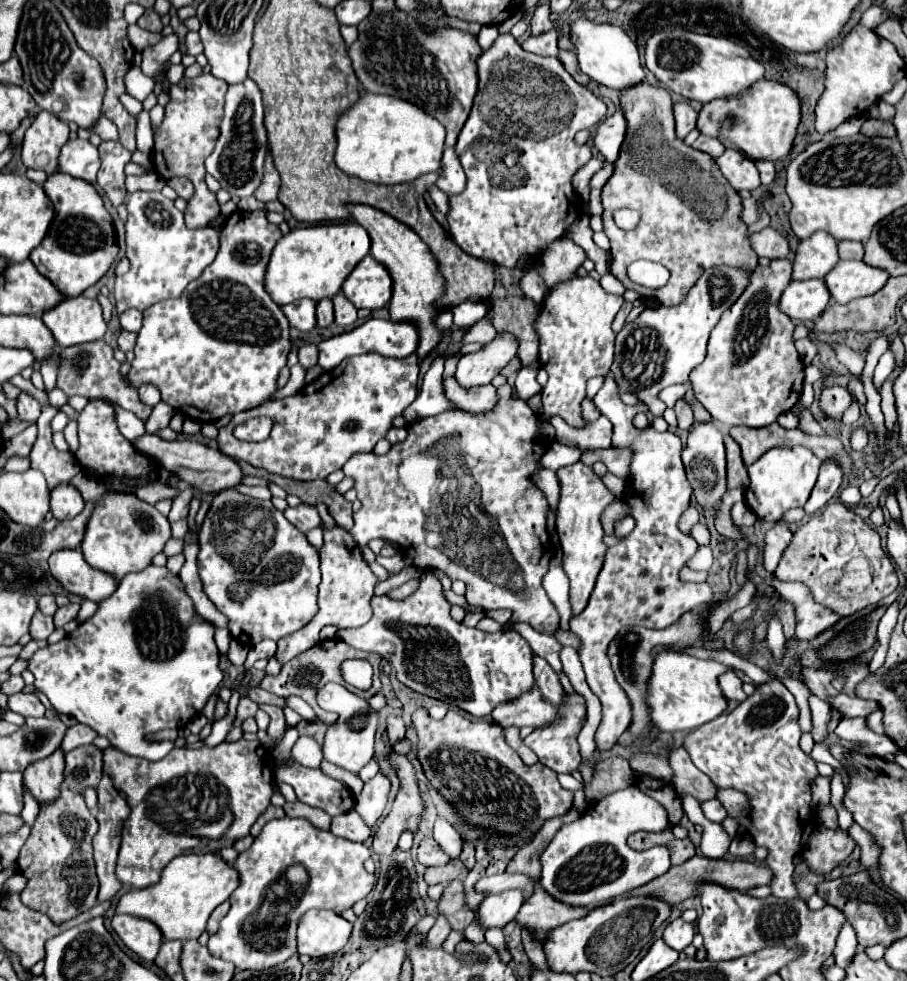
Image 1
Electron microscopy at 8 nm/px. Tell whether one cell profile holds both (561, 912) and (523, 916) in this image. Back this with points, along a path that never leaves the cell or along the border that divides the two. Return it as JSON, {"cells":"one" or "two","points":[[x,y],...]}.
{"cells":"one","points":[[525,912]]}

